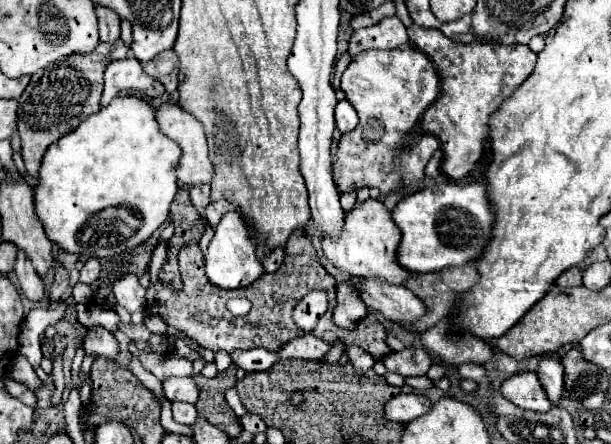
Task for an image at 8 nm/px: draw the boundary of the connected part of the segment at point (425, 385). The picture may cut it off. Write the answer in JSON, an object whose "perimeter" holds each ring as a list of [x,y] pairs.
{"perimeter":[[[422,375],[422,377],[410,377],[410,379],[406,379],[406,385],[418,389],[420,393],[426,393],[430,387],[434,387],[434,381],[428,379],[426,375]]]}

